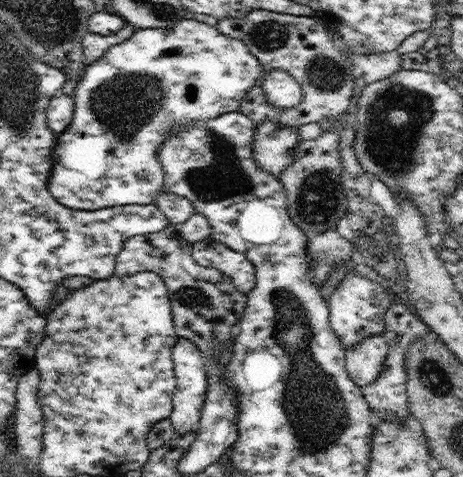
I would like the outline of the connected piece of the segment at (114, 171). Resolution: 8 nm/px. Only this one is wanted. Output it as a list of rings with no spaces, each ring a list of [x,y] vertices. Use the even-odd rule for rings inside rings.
[[[182,19],[172,27],[167,28],[137,28],[134,33],[123,42],[115,44],[102,54],[99,60],[93,63],[87,63],[83,78],[75,88],[74,114],[71,123],[64,132],[59,132],[55,140],[53,169],[49,177],[49,192],[51,196],[58,200],[59,204],[66,208],[77,209],[79,211],[95,211],[101,208],[112,208],[123,205],[151,205],[157,204],[159,195],[163,191],[165,172],[159,162],[159,147],[168,140],[168,136],[176,130],[182,130],[187,125],[193,125],[195,121],[217,118],[217,116],[227,112],[239,111],[241,102],[246,97],[246,93],[256,84],[257,80],[262,80],[263,91],[267,101],[280,110],[294,108],[302,99],[303,92],[300,85],[284,71],[272,71],[265,73],[262,70],[261,62],[247,48],[243,40],[225,36],[217,26],[210,26],[201,21],[191,19]]]

